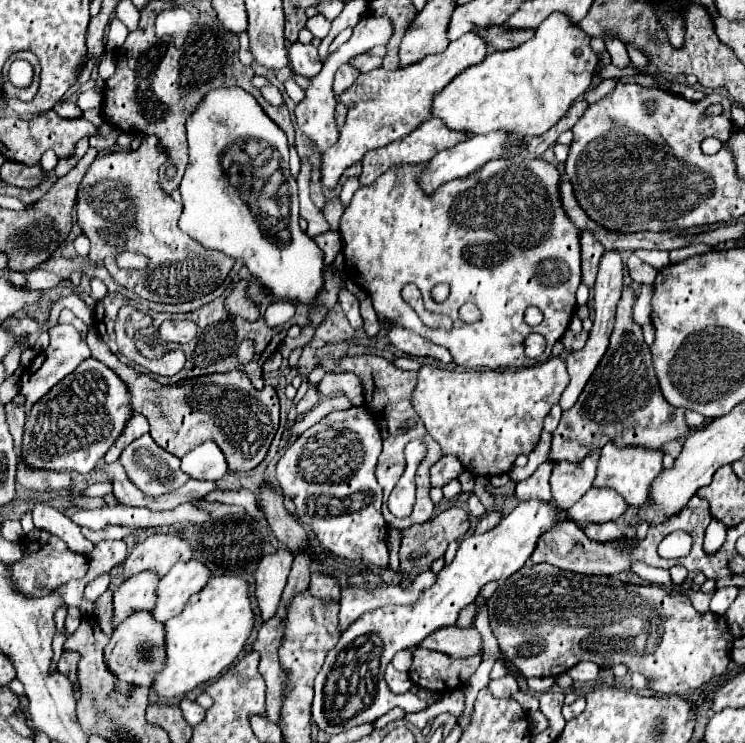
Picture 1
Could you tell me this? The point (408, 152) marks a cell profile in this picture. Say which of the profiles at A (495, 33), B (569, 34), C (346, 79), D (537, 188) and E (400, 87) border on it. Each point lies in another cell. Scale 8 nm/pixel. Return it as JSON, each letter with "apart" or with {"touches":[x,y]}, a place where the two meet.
{"A":"apart","B":{"touches":[448,127]},"C":"apart","D":{"touches":[389,168]},"E":{"touches":[395,140]}}

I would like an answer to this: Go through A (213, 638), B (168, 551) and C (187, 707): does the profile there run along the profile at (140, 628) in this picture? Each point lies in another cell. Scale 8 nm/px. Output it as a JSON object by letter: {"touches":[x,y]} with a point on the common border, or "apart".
{"A":{"touches":[165,655]},"B":"apart","C":"apart"}

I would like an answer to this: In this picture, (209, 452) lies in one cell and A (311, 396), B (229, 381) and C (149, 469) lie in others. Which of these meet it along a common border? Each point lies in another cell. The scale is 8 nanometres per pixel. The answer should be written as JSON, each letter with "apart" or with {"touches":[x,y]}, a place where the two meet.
{"A":"apart","B":{"touches":[218,448]},"C":{"touches":[182,470]}}

